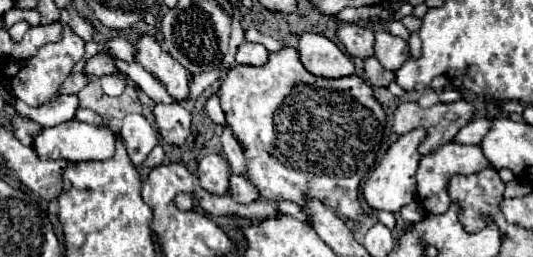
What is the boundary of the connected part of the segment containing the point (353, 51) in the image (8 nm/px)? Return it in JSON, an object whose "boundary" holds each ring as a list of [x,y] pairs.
{"boundary":[[[341,23],[337,29],[337,37],[345,45],[347,53],[353,57],[367,59],[375,53],[373,51],[375,33],[369,27],[361,27],[357,23]]]}

